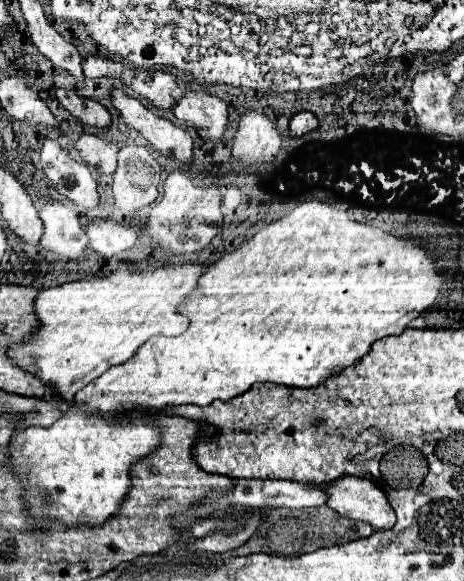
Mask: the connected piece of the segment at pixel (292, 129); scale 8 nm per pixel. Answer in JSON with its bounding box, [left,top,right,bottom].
[289,112,319,138]

